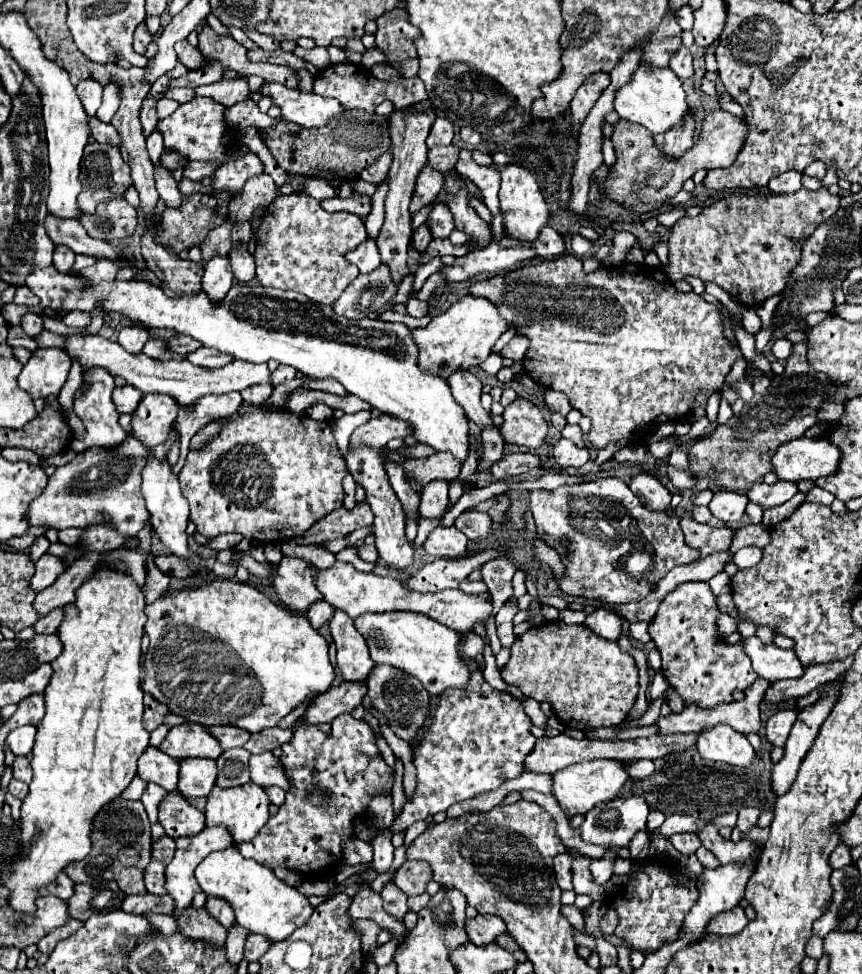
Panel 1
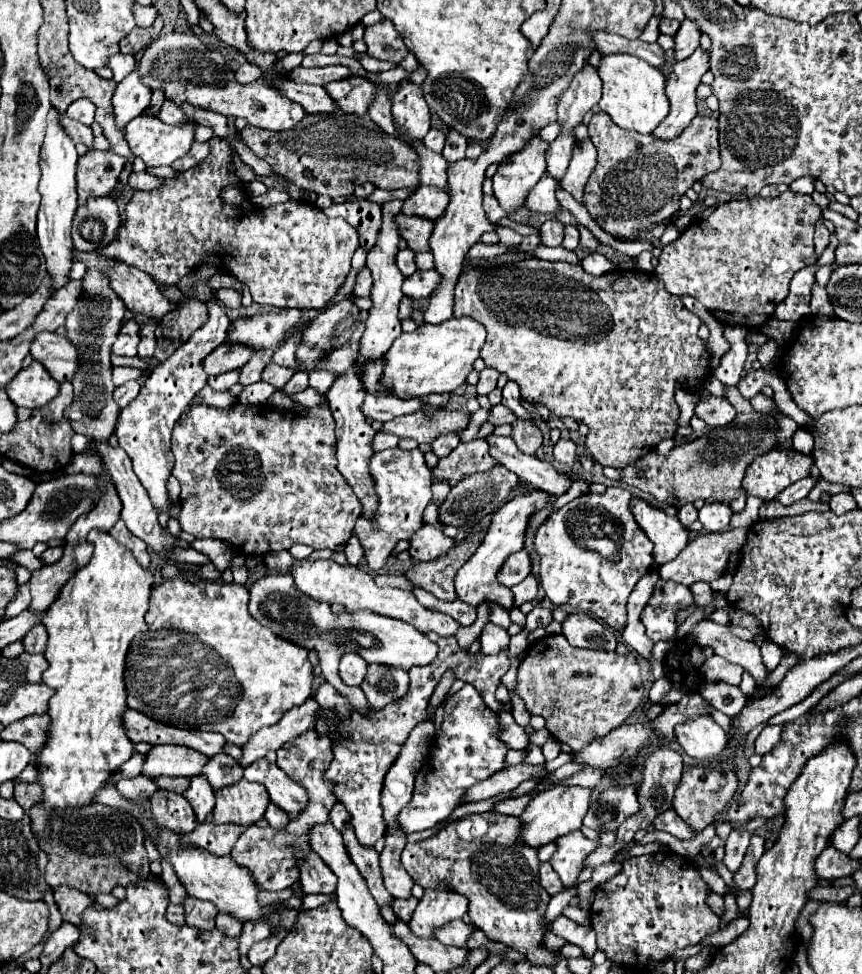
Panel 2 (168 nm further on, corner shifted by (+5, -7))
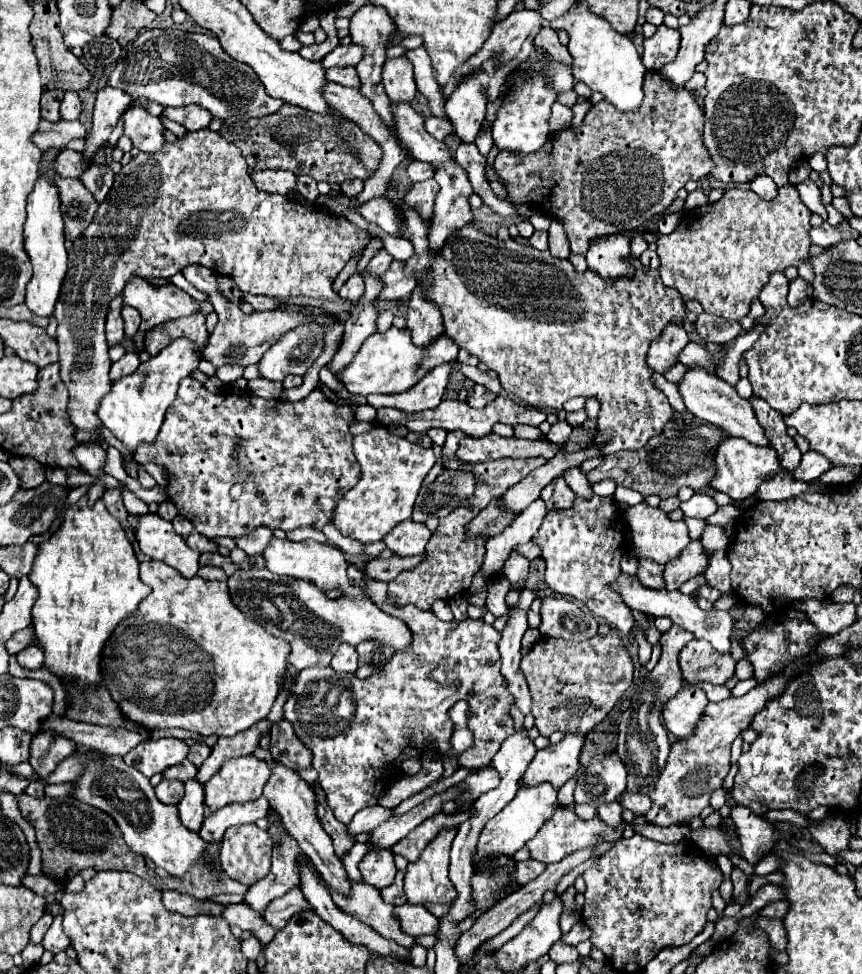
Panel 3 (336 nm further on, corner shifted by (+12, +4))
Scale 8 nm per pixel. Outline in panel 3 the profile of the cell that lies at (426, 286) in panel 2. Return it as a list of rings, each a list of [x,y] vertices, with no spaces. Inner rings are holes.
[[[392,260],[392,266],[384,274],[380,274],[380,280],[384,282],[380,300],[400,300],[412,294],[412,290],[416,288],[416,278],[404,274],[400,260]]]

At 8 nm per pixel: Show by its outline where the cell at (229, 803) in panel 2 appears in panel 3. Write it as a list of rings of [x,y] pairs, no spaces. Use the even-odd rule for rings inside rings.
[[[242,756],[242,758],[236,758],[236,760],[228,760],[218,774],[214,774],[214,778],[210,778],[206,784],[204,784],[204,802],[206,806],[214,812],[226,804],[232,804],[232,802],[250,802],[250,800],[256,800],[262,796],[262,788],[264,784],[268,782],[270,778],[270,766],[262,760],[258,760],[256,756]]]

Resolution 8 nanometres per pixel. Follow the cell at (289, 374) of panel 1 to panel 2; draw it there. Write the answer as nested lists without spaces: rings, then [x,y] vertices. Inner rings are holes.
[[[257,381],[243,389],[243,393],[239,395],[239,401],[241,403],[265,403],[273,391],[275,391],[275,387],[271,383]]]

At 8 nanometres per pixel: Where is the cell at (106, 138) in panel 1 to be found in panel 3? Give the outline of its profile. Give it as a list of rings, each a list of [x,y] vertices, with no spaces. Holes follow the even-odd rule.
[[[44,90],[42,94],[42,118],[50,120],[50,122],[58,122],[60,120],[60,100],[62,100],[60,90]]]

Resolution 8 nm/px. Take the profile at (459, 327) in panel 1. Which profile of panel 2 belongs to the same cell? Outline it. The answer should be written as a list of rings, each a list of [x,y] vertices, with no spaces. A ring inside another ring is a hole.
[[[453,317],[451,321],[443,321],[443,325],[425,323],[413,333],[401,333],[385,353],[387,367],[383,371],[383,383],[391,385],[393,393],[405,399],[425,397],[431,393],[453,393],[473,371],[473,363],[481,353],[483,341],[483,325],[469,317]]]

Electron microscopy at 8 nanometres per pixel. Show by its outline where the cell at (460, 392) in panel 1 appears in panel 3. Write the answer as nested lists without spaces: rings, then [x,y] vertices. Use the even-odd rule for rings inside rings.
[[[556,478],[554,482],[550,482],[550,484],[544,488],[544,504],[546,504],[546,510],[548,510],[548,512],[572,508],[574,498],[576,498],[576,496],[574,496],[574,492],[568,488],[568,484],[564,482],[564,478]]]

